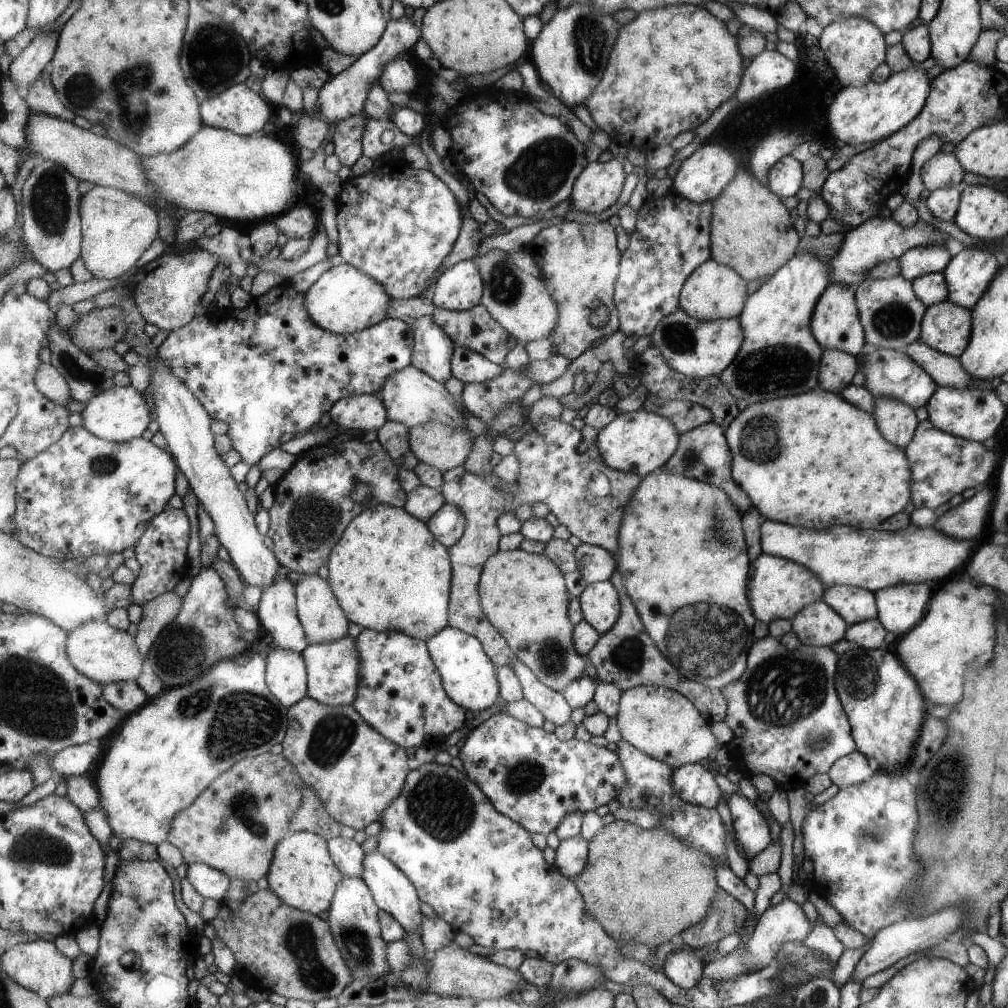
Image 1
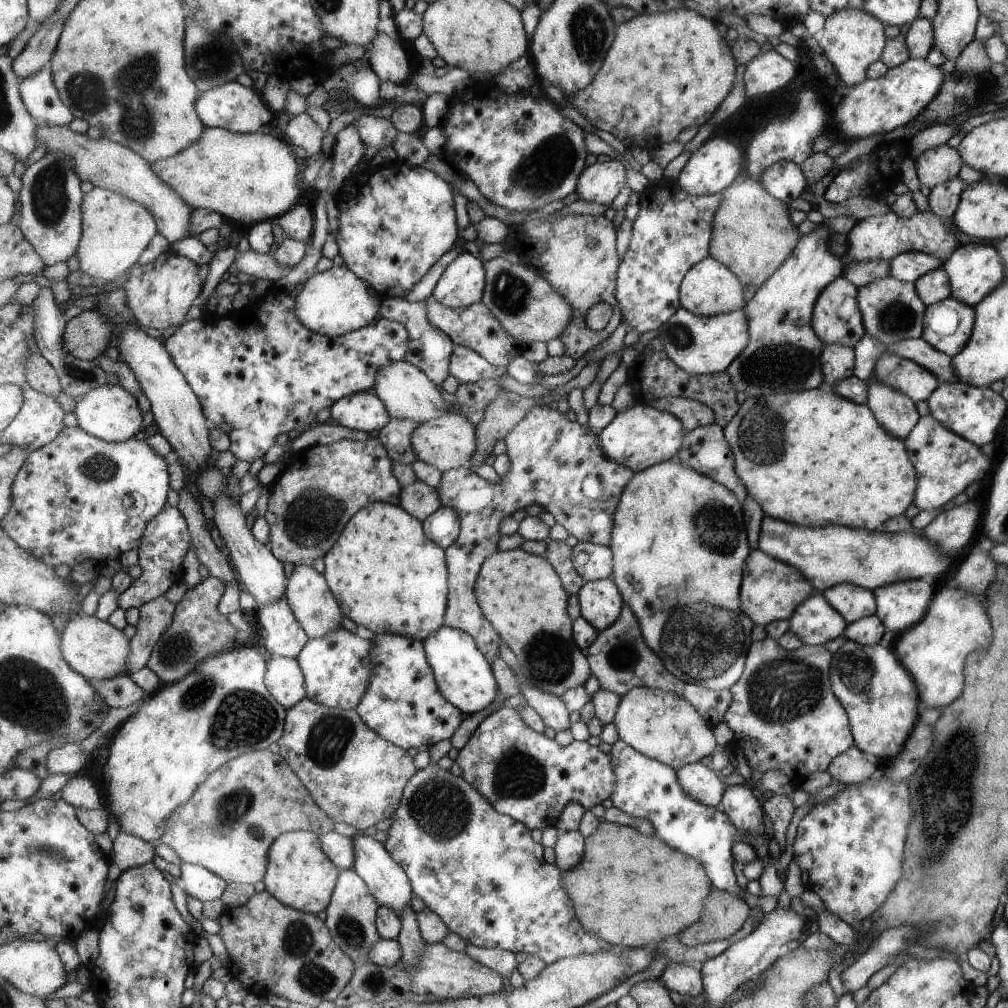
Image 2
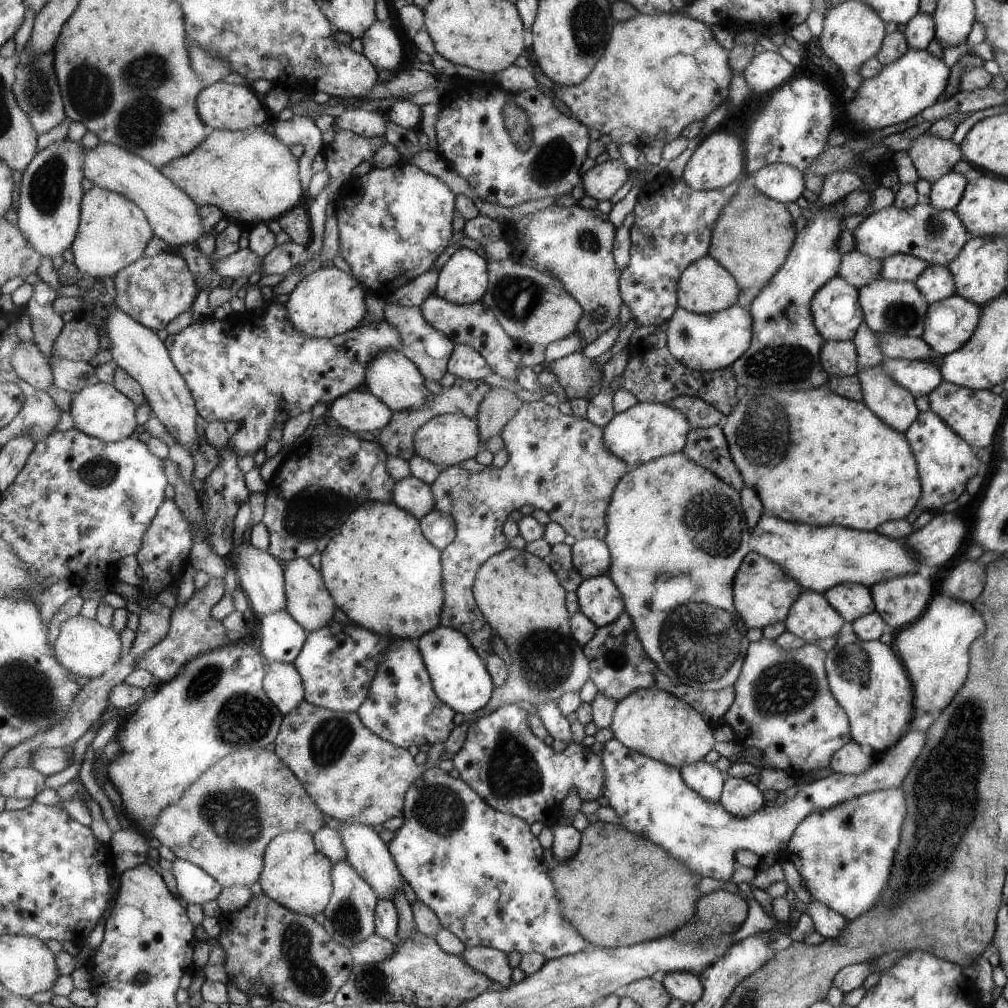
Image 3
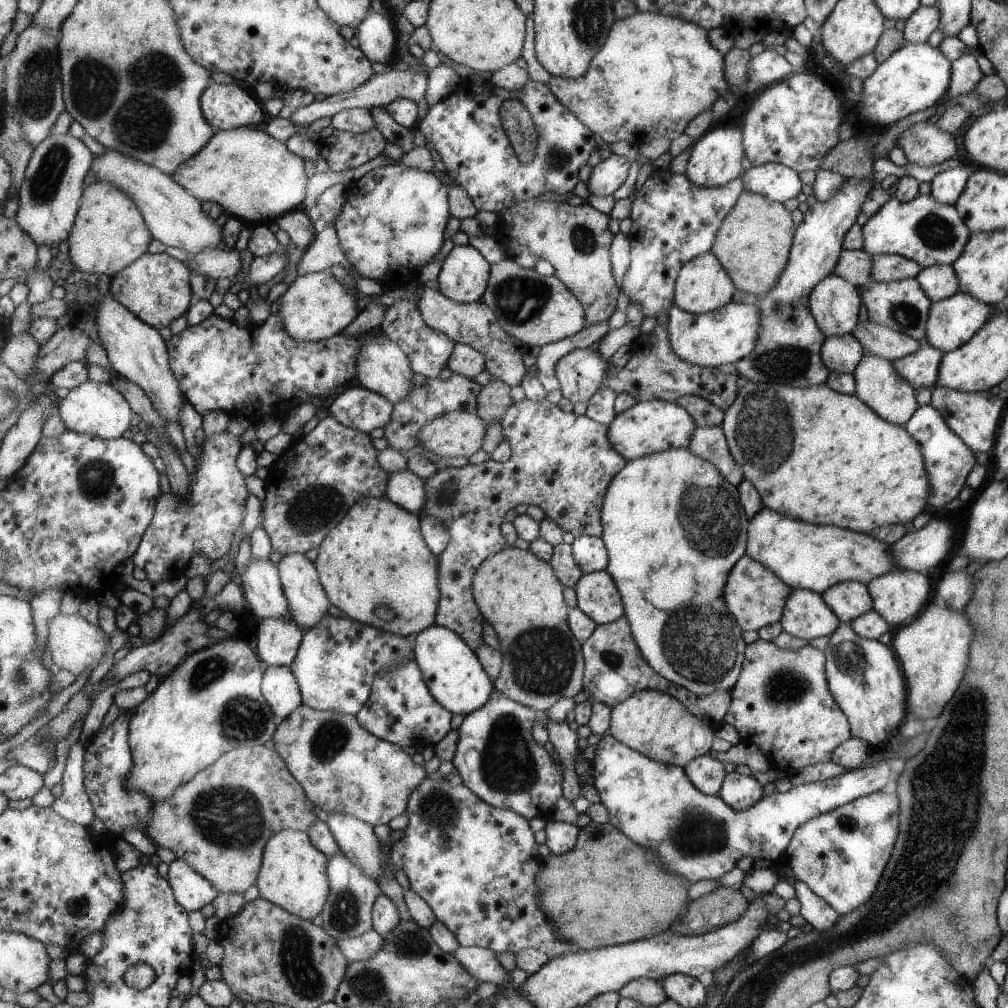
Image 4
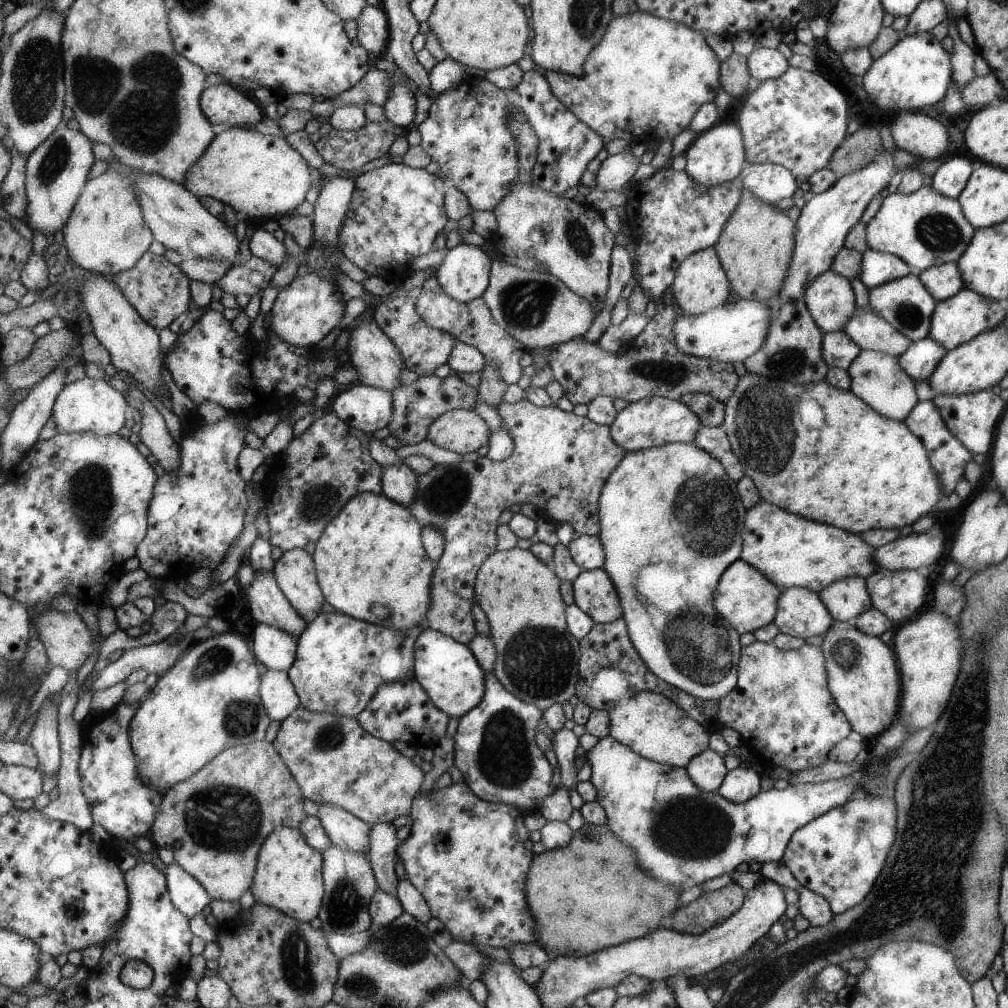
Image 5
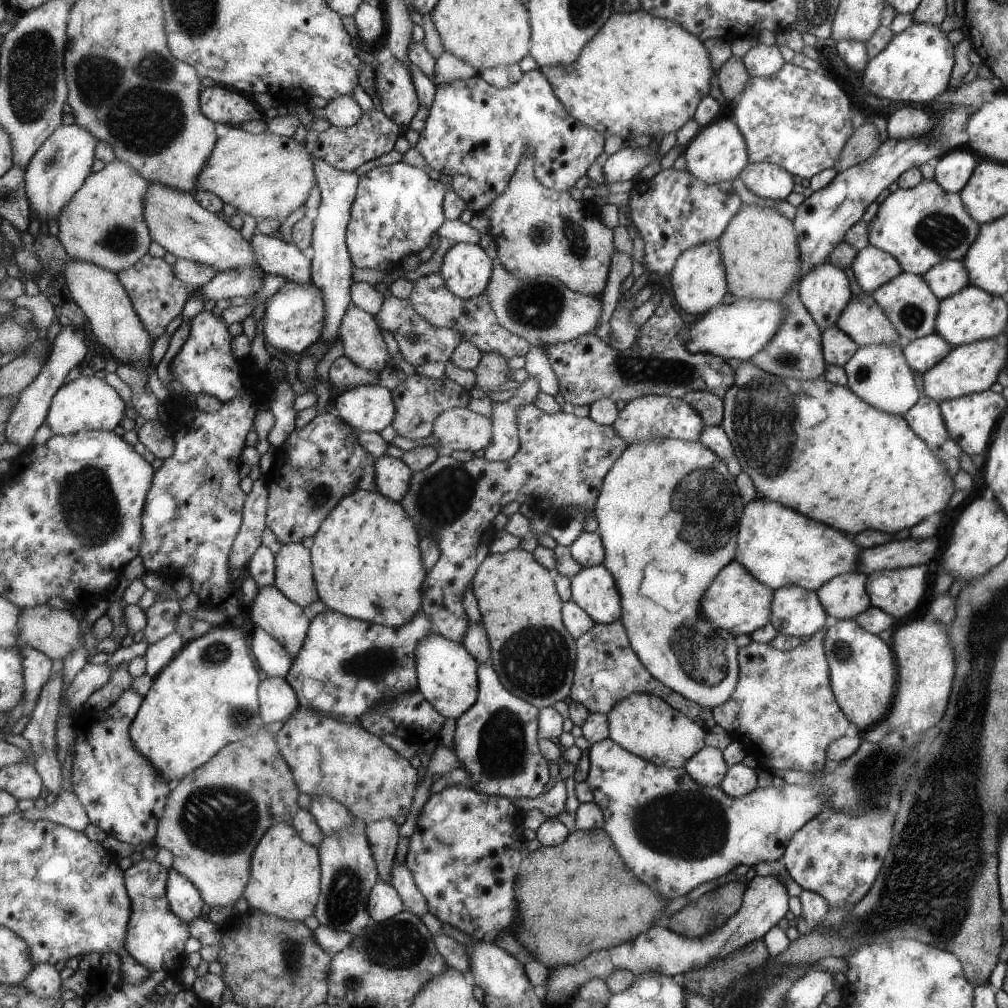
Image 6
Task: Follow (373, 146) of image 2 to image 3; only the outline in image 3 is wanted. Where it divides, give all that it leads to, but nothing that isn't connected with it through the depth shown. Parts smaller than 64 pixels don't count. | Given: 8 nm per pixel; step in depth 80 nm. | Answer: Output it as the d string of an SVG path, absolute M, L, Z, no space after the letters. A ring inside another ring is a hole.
M365 110L345 111L335 119L337 128L352 130L364 137L383 137L387 132L388 118L381 112L366 112Z

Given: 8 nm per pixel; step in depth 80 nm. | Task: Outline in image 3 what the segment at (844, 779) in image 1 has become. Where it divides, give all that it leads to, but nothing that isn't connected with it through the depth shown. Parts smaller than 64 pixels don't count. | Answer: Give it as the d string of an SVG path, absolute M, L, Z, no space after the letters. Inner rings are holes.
M851 740L843 746L829 761L833 773L857 776L865 772L875 762L875 755L867 755L861 745Z

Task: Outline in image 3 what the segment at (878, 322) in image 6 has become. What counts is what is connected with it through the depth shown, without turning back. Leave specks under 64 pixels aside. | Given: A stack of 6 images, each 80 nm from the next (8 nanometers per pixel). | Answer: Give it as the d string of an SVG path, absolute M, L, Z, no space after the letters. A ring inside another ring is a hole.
M887 333L875 334L879 339L879 348L887 358L932 361L940 366L942 357L934 352L921 337L900 337Z

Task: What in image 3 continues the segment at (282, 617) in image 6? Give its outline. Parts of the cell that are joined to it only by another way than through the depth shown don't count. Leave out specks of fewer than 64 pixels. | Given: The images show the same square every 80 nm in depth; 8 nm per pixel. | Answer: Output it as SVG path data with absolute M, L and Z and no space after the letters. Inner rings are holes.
M242 535L234 536L234 548L238 550L234 564L235 572L239 575L240 586L249 597L251 610L260 617L274 613L287 606L286 576L281 559L273 556L268 550L257 548L252 540L246 541Z

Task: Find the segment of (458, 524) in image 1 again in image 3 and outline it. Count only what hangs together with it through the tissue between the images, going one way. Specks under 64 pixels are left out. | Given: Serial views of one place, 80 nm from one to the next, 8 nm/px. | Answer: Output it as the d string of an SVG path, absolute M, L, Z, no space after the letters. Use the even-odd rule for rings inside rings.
M433 509L425 518L420 519L425 536L444 551L453 544L458 533L458 524L452 514Z

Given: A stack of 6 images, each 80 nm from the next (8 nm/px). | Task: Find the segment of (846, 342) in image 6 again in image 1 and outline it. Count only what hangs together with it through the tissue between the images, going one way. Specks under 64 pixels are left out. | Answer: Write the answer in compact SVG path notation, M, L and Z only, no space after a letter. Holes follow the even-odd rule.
M827 348L820 357L820 390L839 395L851 383L857 370L857 359L847 352Z

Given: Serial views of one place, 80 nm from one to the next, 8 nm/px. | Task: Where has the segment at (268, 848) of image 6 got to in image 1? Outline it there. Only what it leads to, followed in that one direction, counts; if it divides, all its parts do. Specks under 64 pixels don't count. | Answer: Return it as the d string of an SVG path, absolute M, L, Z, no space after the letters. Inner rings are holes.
M298 831L285 836L277 844L271 871L266 878L269 889L285 904L318 915L331 909L344 875L333 861L325 838L310 831Z

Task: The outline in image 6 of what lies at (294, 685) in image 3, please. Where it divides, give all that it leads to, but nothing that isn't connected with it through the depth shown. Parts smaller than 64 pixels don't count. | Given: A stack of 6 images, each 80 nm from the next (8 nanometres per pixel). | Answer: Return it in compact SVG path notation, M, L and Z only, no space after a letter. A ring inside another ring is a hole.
M268 675L260 684L260 713L266 724L285 722L300 706L298 694L286 677Z

